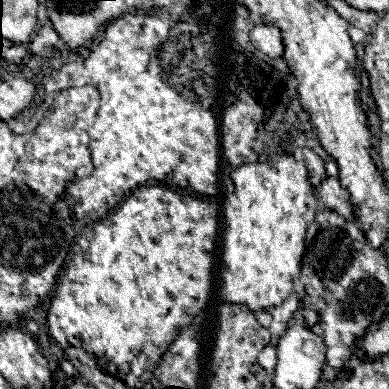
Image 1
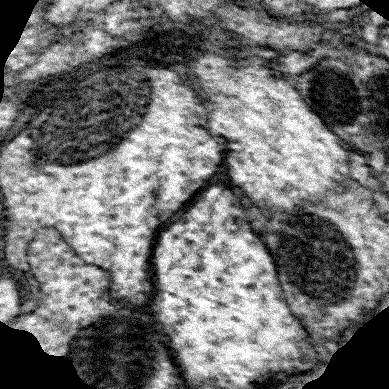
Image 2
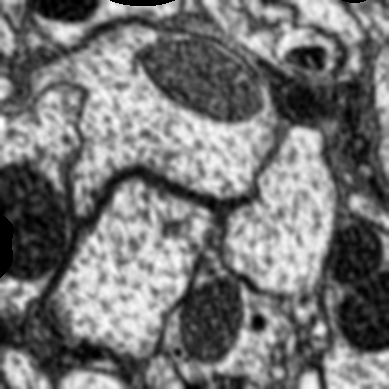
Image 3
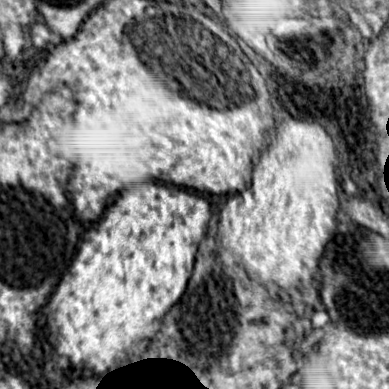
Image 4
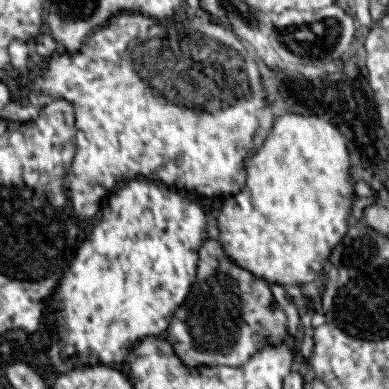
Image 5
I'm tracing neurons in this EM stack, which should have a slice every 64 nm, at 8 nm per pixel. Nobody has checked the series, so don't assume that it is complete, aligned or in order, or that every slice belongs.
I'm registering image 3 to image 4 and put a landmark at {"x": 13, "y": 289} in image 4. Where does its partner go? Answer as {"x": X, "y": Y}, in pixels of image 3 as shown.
{"x": 17, "y": 278}

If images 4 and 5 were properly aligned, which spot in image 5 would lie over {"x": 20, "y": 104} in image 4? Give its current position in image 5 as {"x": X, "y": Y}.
{"x": 26, "y": 105}

